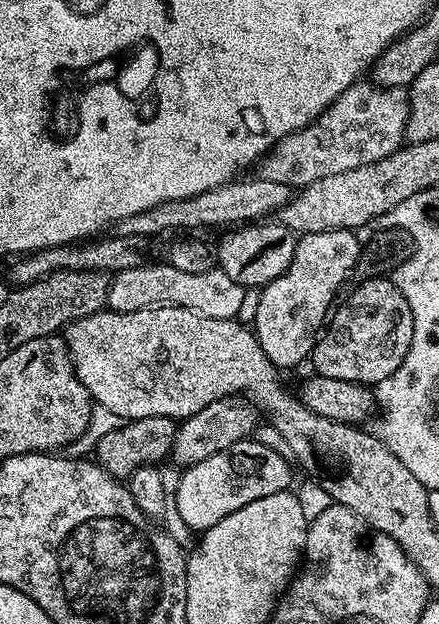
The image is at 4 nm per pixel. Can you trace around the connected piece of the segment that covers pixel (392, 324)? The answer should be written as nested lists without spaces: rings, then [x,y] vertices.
[[[389,278],[363,281],[355,288],[357,289],[342,304],[340,301],[332,309],[327,327],[318,335],[317,343],[313,345],[311,353],[312,371],[323,378],[339,378],[343,382],[375,386],[383,382],[383,378],[395,374],[395,370],[399,370],[399,366],[411,350],[413,337],[411,306],[407,306],[407,298],[403,298],[397,285]]]

